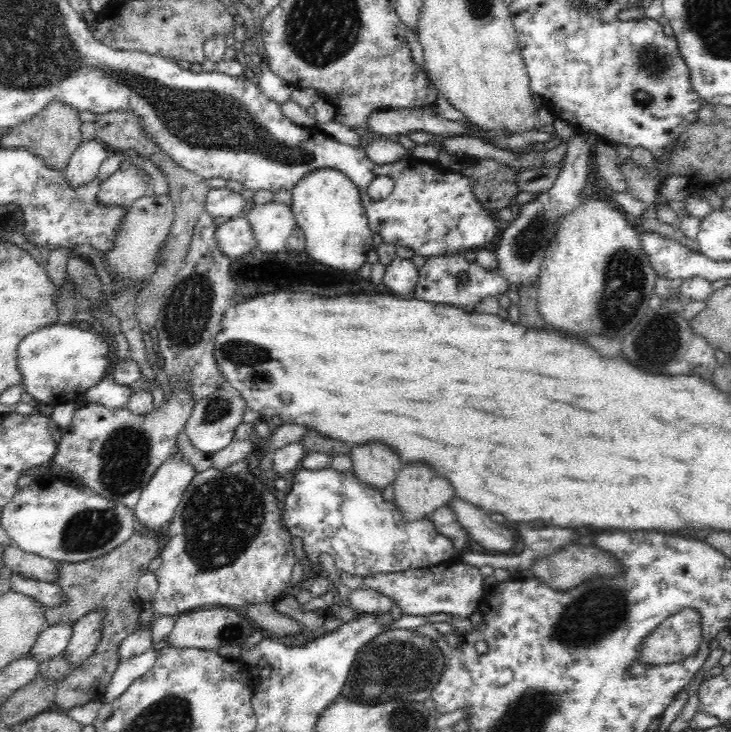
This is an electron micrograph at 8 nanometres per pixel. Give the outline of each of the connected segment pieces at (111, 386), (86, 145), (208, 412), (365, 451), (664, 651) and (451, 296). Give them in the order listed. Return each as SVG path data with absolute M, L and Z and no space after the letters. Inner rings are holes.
M105 377L98 385L84 393L79 401L98 403L108 409L126 408L132 390L117 384L112 377Z
M82 138L75 149L64 170L66 181L70 187L84 185L94 180L100 164L107 158L104 144L98 139L87 140Z
M225 381L221 386L220 390L217 389L214 394L202 398L193 406L192 415L183 429L192 446L209 455L226 448L232 442L238 426L243 422L244 414L249 410L248 403L241 398L229 382Z
M380 442L354 446L349 455L356 477L381 492L395 482L396 472L402 468L400 456Z
M682 608L658 624L648 638L644 638L638 660L644 666L680 662L697 653L701 632L700 615L691 608Z
M576 129L574 135L567 141L565 162L553 186L545 193L540 193L536 198L517 207L514 220L499 232L496 239L498 247L494 251L498 261L498 267L495 270L482 268L476 260L466 260L464 254L428 257L425 264L419 269L416 292L411 297L429 303L452 304L452 306L464 308L468 312L470 310L474 312L476 304L486 297L495 296L498 299L509 289L518 290L521 284L532 286L538 280L544 251L547 244L553 239L559 220L566 213L579 207L579 204L585 199L584 188L591 169L588 160L593 149L591 141L586 140L588 134L590 132ZM463 271L467 273L467 281L460 283L458 276Z

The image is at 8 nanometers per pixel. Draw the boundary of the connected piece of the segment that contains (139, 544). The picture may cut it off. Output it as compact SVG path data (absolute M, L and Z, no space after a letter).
M136 527L128 540L104 556L84 562L58 565L58 580L52 583L60 585L60 591L64 593L64 604L54 608L44 608L45 627L56 626L58 623L74 624L82 615L87 615L96 609L104 611L104 618L102 618L101 637L96 650L64 680L58 682L53 709L67 712L74 706L103 701L106 686L110 684L120 662L118 652L121 642L142 626L138 616L142 612L144 601L138 596L137 580L148 571L148 564L159 555L158 550L160 550L160 542L156 533Z

